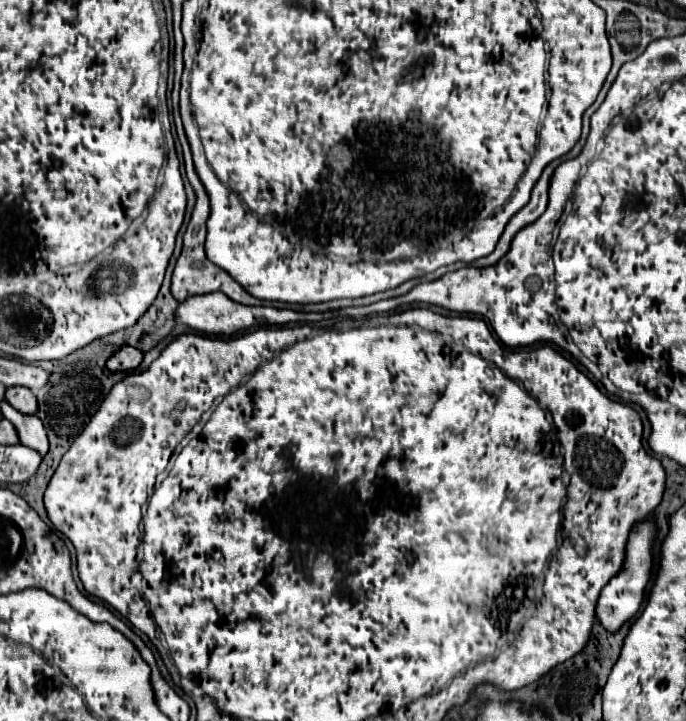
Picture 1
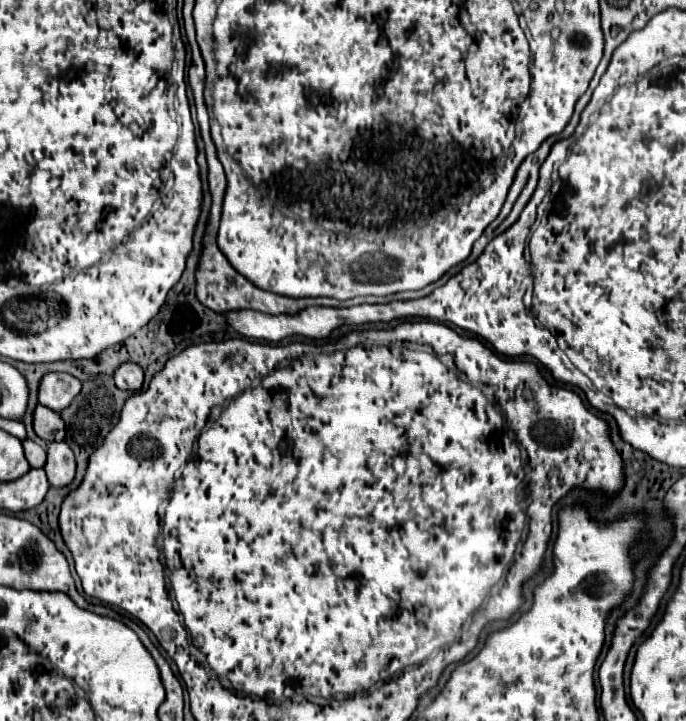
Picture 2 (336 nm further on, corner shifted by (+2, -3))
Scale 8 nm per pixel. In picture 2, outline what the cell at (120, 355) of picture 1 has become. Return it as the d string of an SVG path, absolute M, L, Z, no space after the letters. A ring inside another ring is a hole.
M122 364L114 372L114 382L124 390L140 390L144 382L144 370L138 364Z

